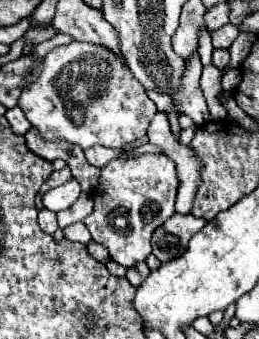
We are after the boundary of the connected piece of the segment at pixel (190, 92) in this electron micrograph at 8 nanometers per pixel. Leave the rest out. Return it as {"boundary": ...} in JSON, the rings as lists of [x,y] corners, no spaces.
{"boundary":[[[195,53],[191,59],[187,59],[187,69],[183,75],[183,89],[173,95],[173,105],[179,111],[179,115],[189,115],[197,125],[207,123],[211,117],[207,113],[207,103],[203,99],[203,91],[199,87],[201,77],[201,61]]]}

